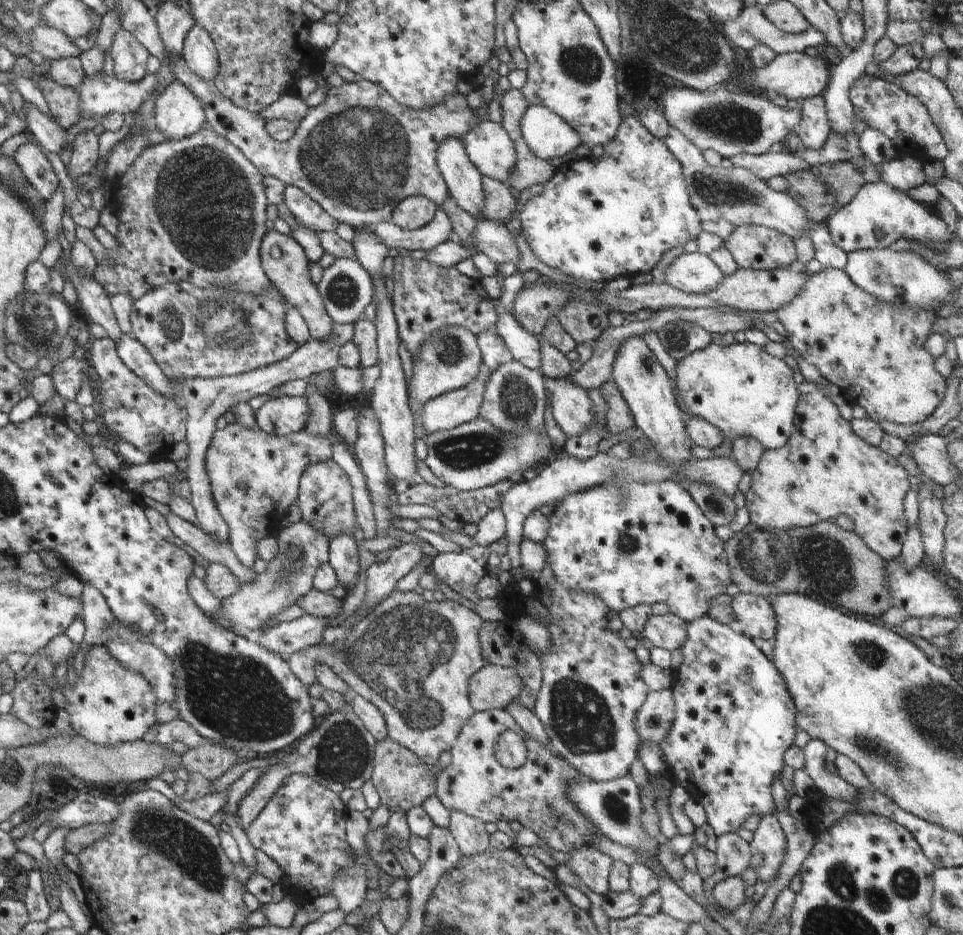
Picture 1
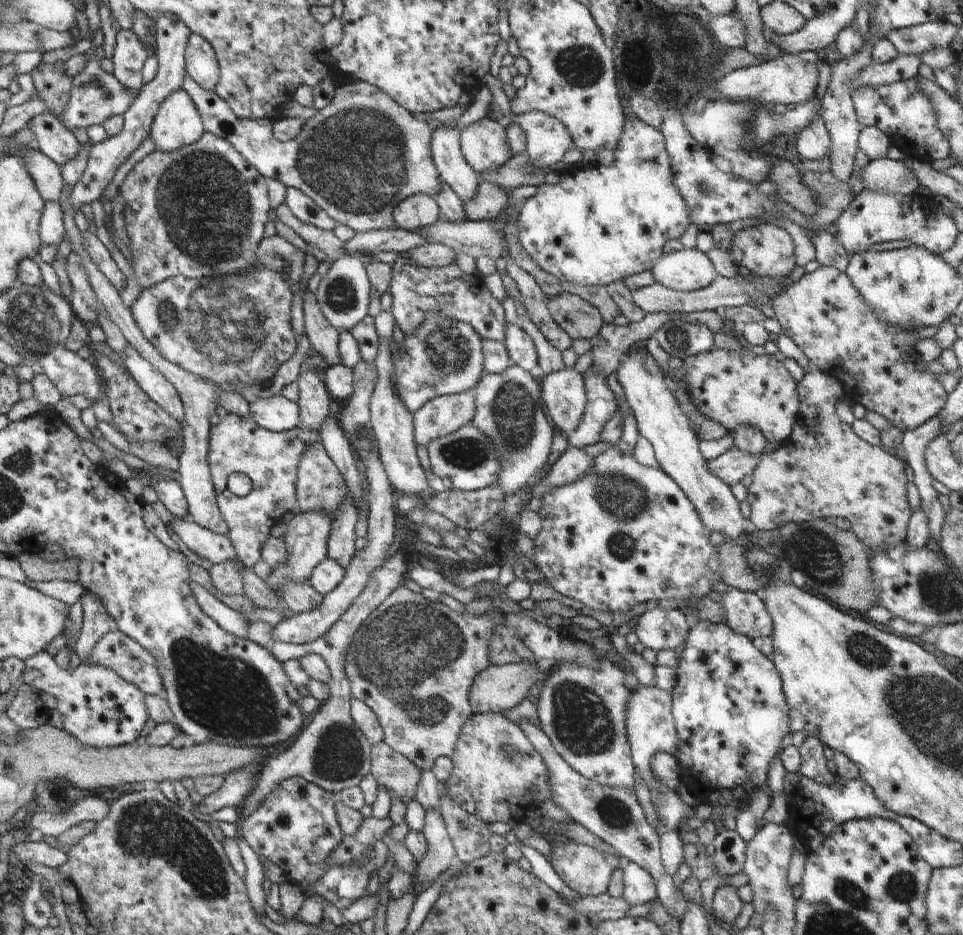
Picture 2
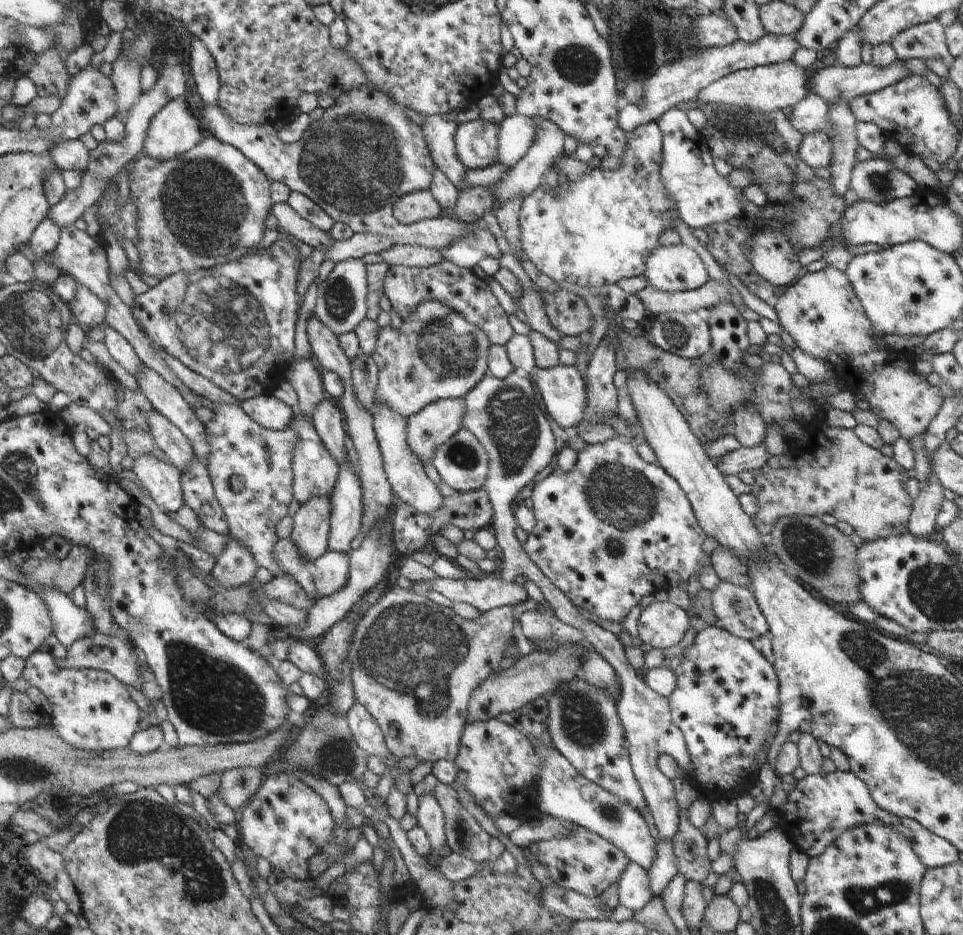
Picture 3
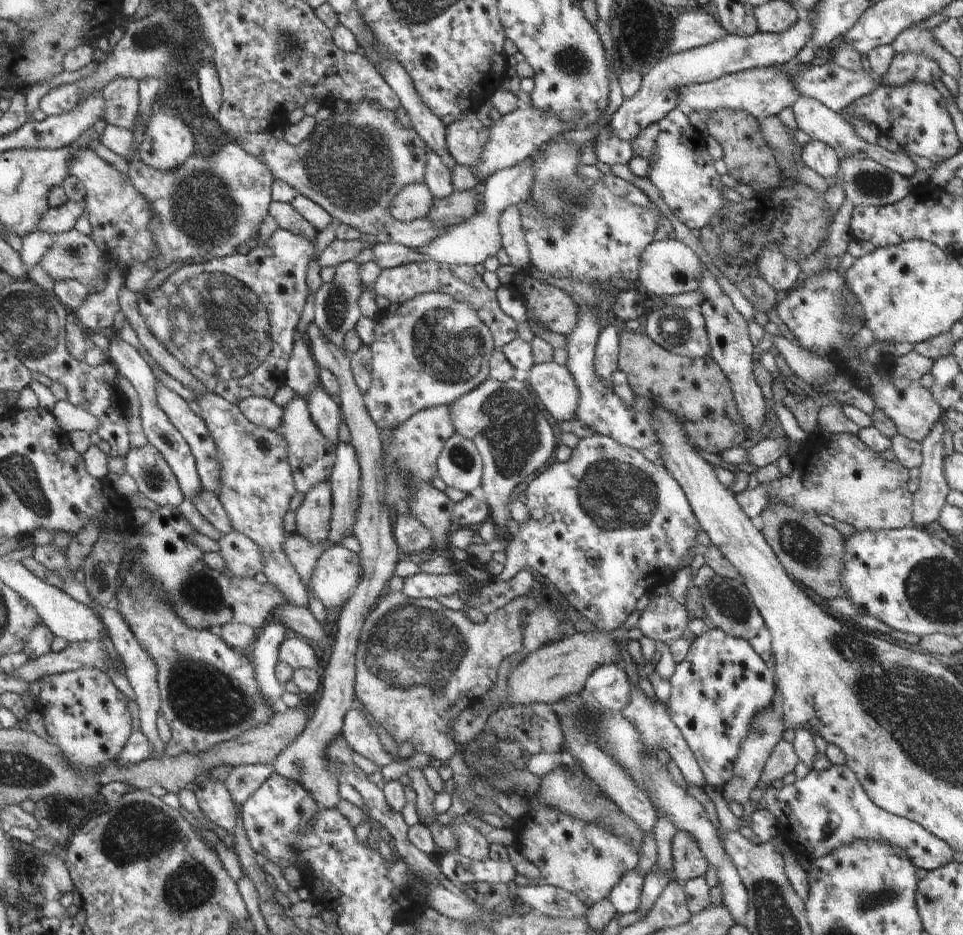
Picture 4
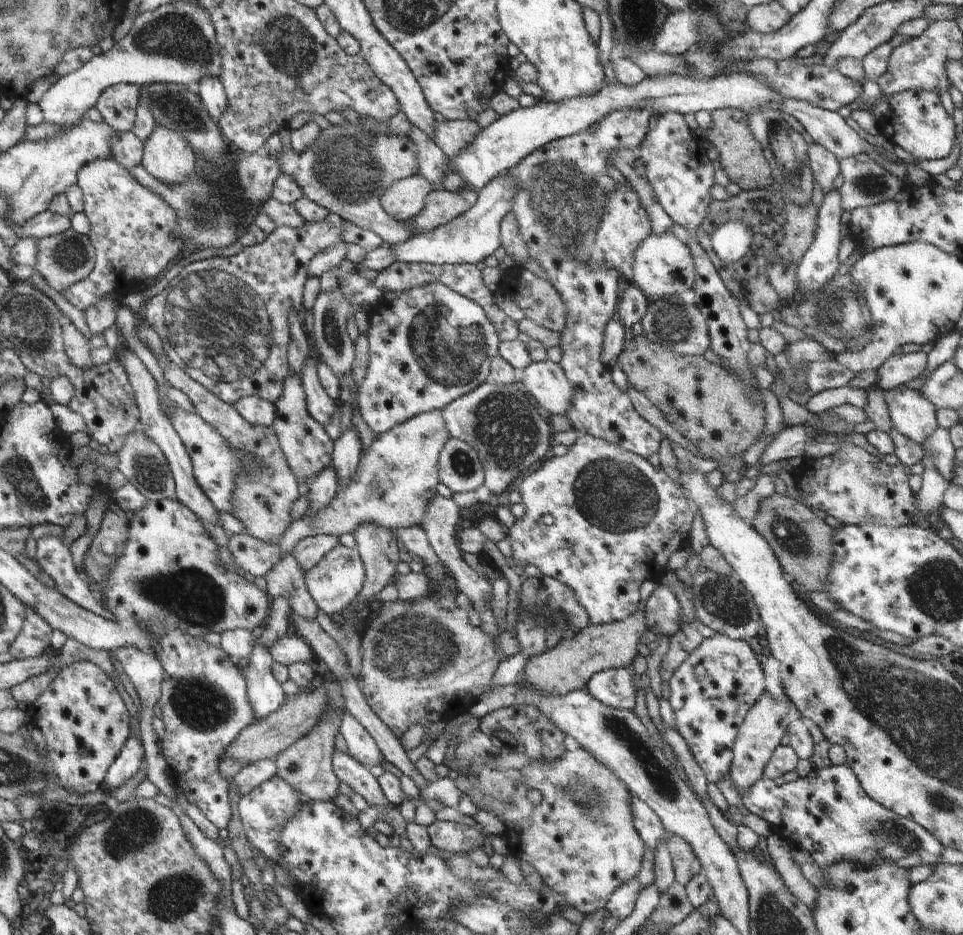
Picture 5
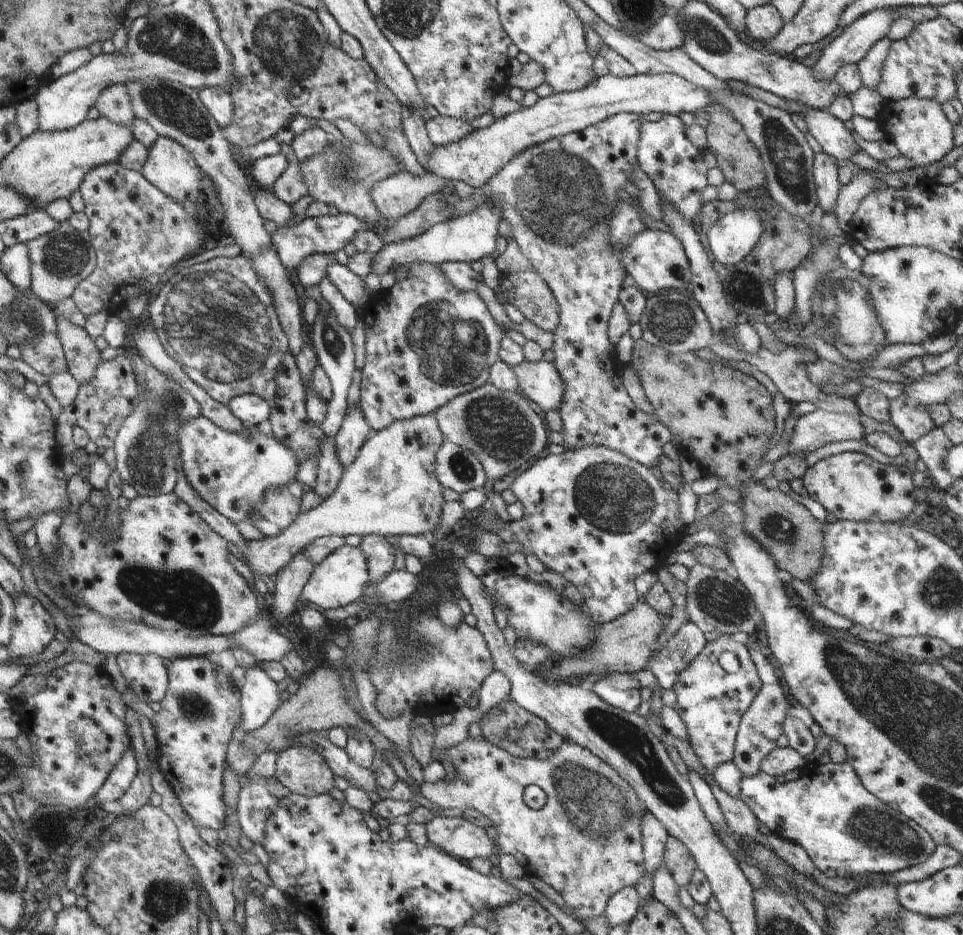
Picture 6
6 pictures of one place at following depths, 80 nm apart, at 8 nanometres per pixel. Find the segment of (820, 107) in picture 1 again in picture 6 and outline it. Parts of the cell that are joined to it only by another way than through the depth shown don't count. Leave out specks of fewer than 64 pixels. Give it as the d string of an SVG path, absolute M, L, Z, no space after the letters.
M827 152L813 153L813 177L817 204L820 204L824 212L833 211L837 203L841 187L838 181L838 167L833 161L833 156Z

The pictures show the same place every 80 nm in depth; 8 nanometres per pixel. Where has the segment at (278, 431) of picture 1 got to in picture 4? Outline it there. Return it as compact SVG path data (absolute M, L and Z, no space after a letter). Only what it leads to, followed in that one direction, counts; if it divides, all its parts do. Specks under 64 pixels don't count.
M248 397L238 402L242 414L254 424L277 430L282 424L283 407L266 397Z

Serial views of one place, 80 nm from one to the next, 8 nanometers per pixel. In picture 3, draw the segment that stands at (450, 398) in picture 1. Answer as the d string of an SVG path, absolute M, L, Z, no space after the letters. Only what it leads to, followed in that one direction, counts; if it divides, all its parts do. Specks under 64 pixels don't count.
M440 399L407 418L407 441L422 464L431 460L437 446L461 429L464 399Z

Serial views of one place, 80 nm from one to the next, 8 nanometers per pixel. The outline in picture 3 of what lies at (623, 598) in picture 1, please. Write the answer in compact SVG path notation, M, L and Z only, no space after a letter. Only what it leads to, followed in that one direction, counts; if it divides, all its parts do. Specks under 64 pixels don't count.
M610 439L604 443L589 445L588 448L578 453L574 470L568 473L558 468L544 480L537 483L532 496L533 513L536 517L534 528L527 533L527 541L522 545L530 560L550 579L550 582L561 590L575 606L588 610L604 620L610 622L624 621L628 613L640 600L648 594L664 598L668 590L683 586L686 589L688 578L702 574L705 568L711 566L711 556L702 551L702 543L707 534L702 530L695 517L690 501L685 497L685 492L680 485L661 466L644 461L636 452L635 445L622 439Z

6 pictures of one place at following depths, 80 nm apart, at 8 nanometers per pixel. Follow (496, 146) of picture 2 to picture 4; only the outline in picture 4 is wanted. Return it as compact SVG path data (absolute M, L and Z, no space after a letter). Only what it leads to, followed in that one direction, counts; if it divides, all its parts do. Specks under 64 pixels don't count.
M464 118L447 126L447 149L457 164L473 167L481 160L484 145L489 141L489 127L485 127L477 118Z

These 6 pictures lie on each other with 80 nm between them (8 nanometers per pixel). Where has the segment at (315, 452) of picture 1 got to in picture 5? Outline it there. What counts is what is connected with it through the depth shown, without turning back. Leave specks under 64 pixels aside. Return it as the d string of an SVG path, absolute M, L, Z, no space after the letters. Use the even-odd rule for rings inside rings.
M166 358L164 361L160 361L159 359L156 360L162 367L162 370L164 371L164 376L166 377L166 380L169 382L169 384L172 387L176 387L178 390L181 390L182 392L184 392L184 394L186 394L186 396L188 396L188 398L192 401L192 404L195 406L195 412L198 413L210 426L213 426L214 430L217 430L218 434L222 435L222 438L225 438L225 441L229 443L229 446L232 449L235 449L236 451L243 451L246 455L251 455L254 459L259 459L261 461L261 464L263 465L263 471L261 473L242 473L241 477L236 477L234 479L234 490L233 495L231 496L231 508L232 508L231 513L242 523L242 526L244 527L245 533L247 535L250 535L255 539L260 539L261 541L272 541L273 543L278 543L283 537L283 534L288 530L290 523L292 523L290 517L290 510L292 506L294 506L294 502L296 502L296 500L299 498L298 494L299 482L296 480L296 478L294 478L294 475L290 470L285 454L282 452L281 446L279 445L279 440L277 439L276 433L267 427L260 427L258 425L253 425L250 424L249 422L246 422L246 420L244 420L244 418L242 418L240 414L238 414L238 411L232 405L229 405L228 403L221 401L217 396L214 396L214 394L212 394L205 386L202 386L202 384L200 384L199 382L196 382L194 379L191 379L182 370L182 367L176 366L168 358ZM284 553L263 576L267 582L266 592L271 598L283 594L283 598L290 603L292 612L314 619L319 608L306 588L303 573L297 560L290 553Z

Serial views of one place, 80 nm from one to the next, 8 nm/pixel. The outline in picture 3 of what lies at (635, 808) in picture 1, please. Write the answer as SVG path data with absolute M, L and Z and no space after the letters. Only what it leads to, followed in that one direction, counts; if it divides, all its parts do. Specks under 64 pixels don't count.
M538 741L535 744L538 758L541 760L543 767L541 768L539 780L539 800L537 802L538 810L541 817L550 814L556 818L566 819L568 822L592 831L604 840L611 842L616 848L619 848L624 854L636 864L639 864L645 871L649 871L656 860L656 845L648 825L644 821L643 816L630 803L622 802L615 794L603 789L594 781L583 777L578 770L570 764L570 761L556 747Z

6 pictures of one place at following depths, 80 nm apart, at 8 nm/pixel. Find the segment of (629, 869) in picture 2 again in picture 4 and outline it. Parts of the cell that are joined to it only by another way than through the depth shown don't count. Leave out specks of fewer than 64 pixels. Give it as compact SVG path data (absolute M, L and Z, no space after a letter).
M631 870L625 872L618 884L611 890L609 897L617 912L626 914L627 912L634 912L639 910L642 896L642 885L645 877L639 871Z

